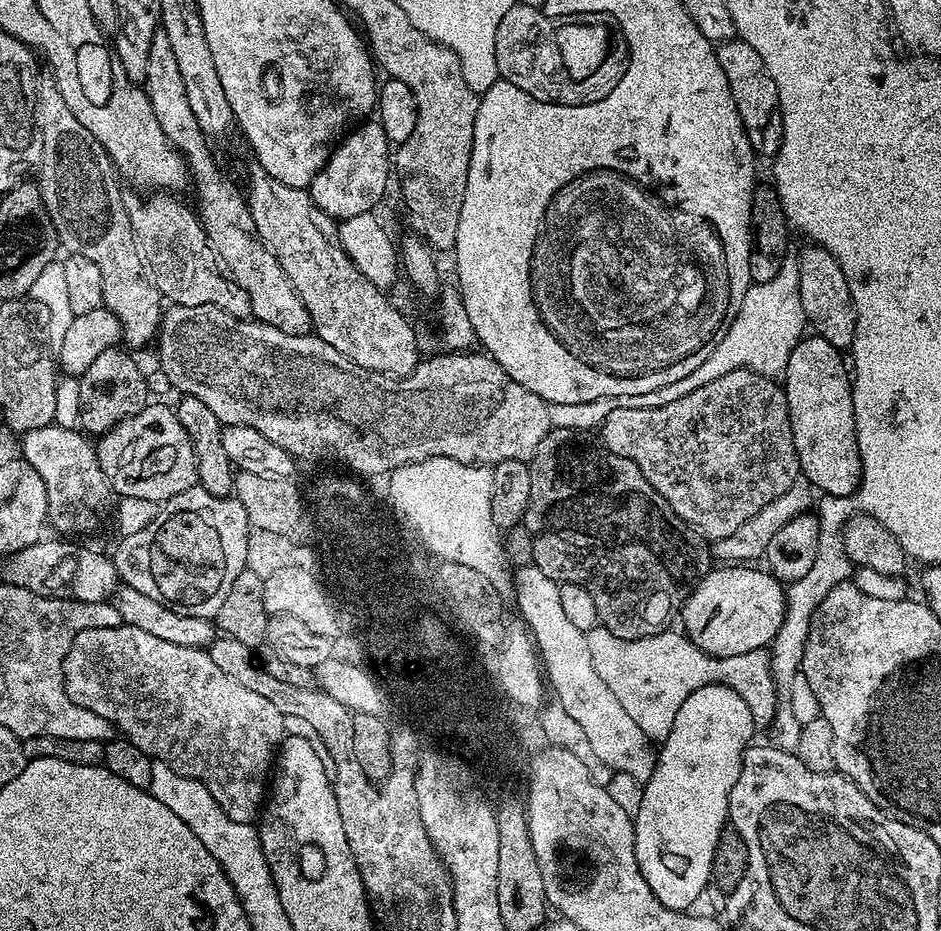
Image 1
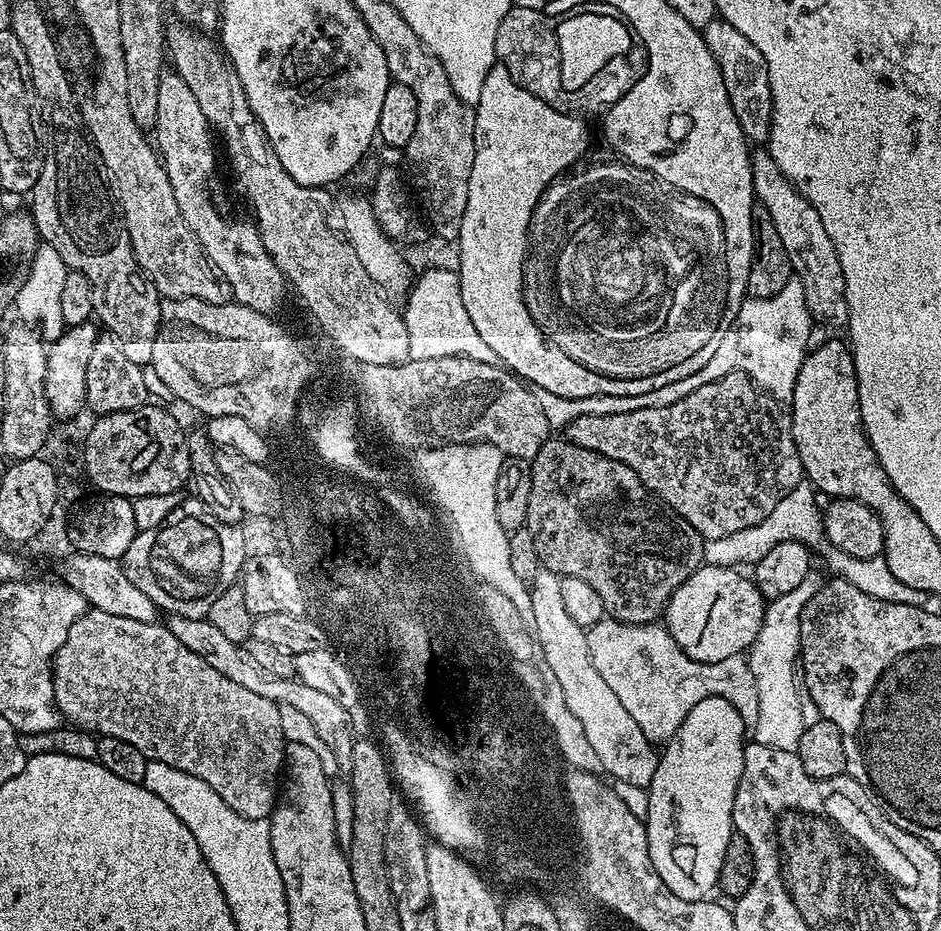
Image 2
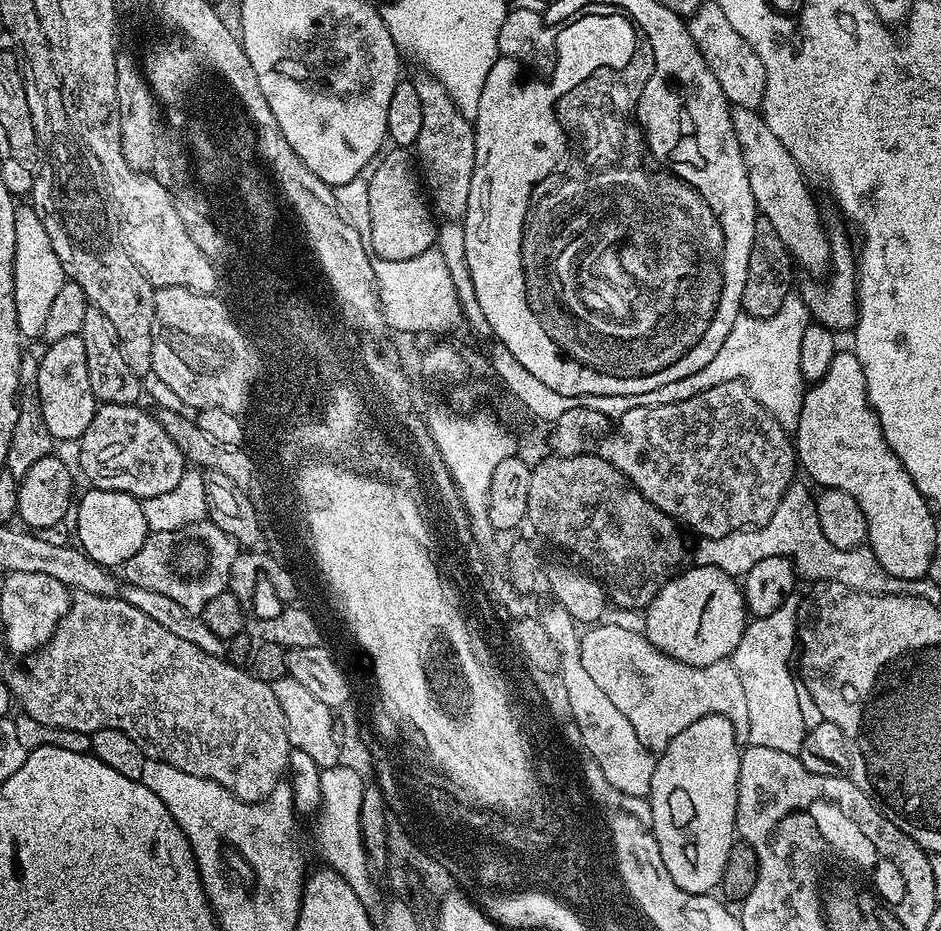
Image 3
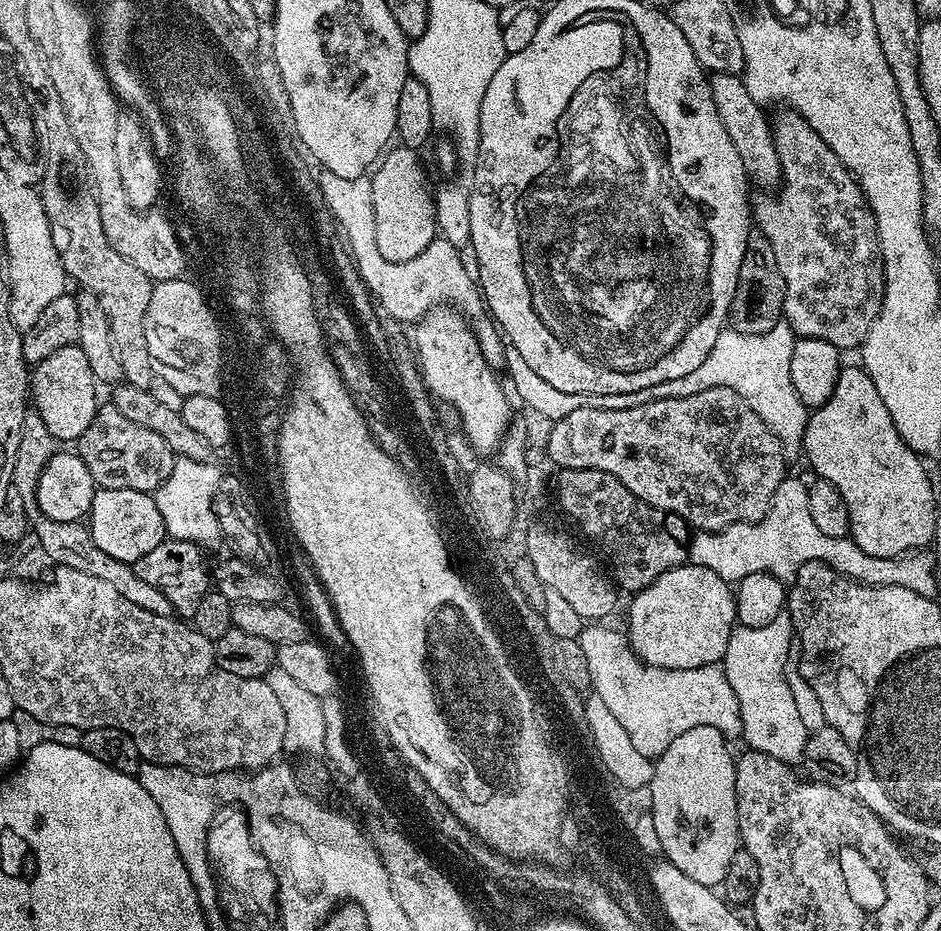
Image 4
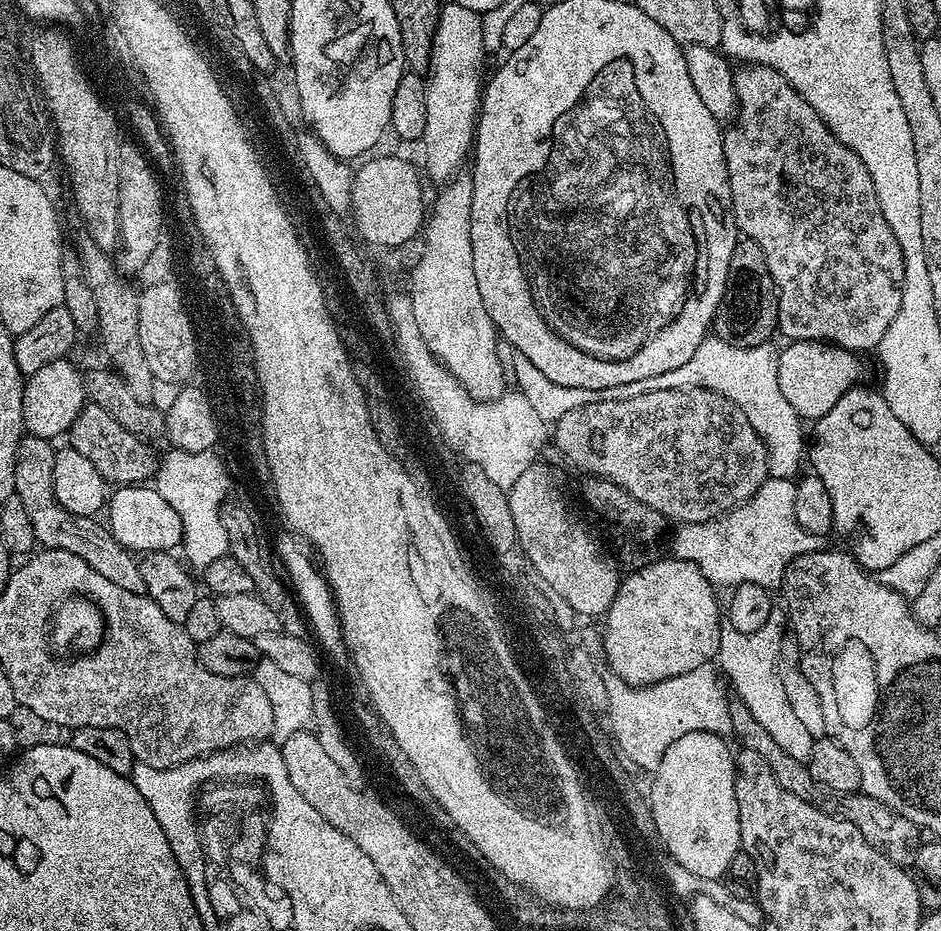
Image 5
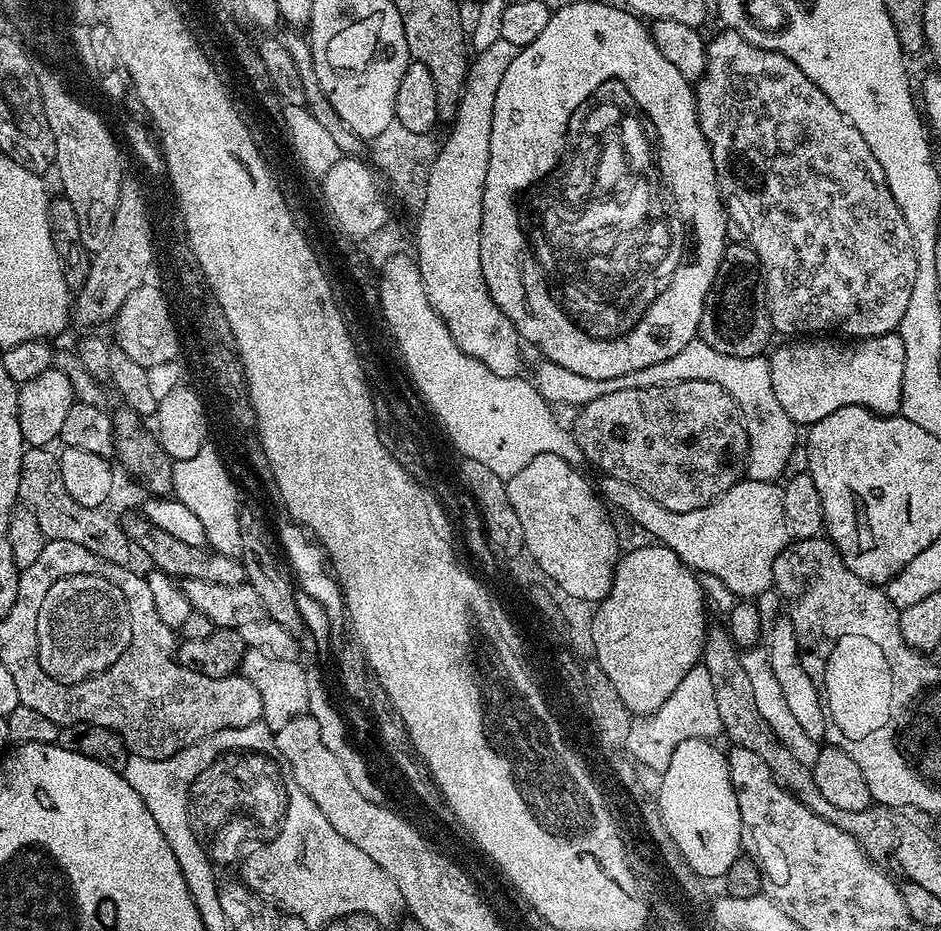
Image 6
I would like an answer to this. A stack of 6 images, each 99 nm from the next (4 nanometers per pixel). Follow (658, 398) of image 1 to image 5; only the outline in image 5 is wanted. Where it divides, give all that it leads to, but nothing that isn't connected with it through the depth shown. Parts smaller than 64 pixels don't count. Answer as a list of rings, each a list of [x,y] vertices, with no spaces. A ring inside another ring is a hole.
[[[714,334],[704,337],[704,341],[694,350],[694,354],[682,366],[666,370],[655,378],[642,378],[642,382],[630,382],[626,386],[614,386],[611,390],[616,399],[620,396],[638,398],[638,394],[650,394],[653,390],[682,390],[683,388],[705,388],[711,392],[721,392],[730,402],[734,402],[746,414],[750,426],[762,438],[768,448],[769,477],[795,477],[800,468],[800,460],[806,456],[806,428],[800,415],[786,402],[782,386],[778,386],[779,351],[771,343],[762,346],[730,346]]]

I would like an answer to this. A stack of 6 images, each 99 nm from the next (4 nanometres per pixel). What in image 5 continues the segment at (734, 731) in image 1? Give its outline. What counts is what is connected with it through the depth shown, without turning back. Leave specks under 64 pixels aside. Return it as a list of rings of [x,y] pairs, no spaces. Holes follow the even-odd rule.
[[[695,732],[694,734],[682,734],[678,742],[670,742],[670,746],[662,754],[659,764],[655,765],[656,777],[652,780],[652,801],[650,807],[653,812],[654,825],[657,826],[659,841],[664,844],[664,849],[678,863],[686,868],[694,878],[700,880],[720,880],[726,874],[734,854],[742,849],[740,846],[740,823],[738,822],[738,798],[734,794],[734,778],[736,777],[736,762],[733,749],[728,749],[729,741],[722,736],[715,736],[709,732]]]

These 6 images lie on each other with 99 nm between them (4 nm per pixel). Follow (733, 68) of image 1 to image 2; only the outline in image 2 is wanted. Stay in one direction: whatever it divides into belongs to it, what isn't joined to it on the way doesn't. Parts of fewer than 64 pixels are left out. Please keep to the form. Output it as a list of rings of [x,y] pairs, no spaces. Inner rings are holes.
[[[711,20],[702,29],[702,35],[710,54],[714,54],[714,62],[718,62],[722,82],[726,82],[730,106],[734,106],[734,114],[738,118],[738,126],[742,126],[742,134],[753,145],[763,145],[772,128],[772,91],[766,58],[762,58],[758,46],[754,46],[750,38],[744,37],[739,30],[734,30],[734,26],[730,26],[730,22],[725,20]]]

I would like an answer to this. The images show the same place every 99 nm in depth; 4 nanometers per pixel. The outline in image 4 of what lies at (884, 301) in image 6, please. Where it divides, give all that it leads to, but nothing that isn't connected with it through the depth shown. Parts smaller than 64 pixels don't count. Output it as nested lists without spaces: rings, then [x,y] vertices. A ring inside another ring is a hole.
[[[780,110],[771,121],[774,146],[778,150],[778,162],[782,166],[782,183],[775,194],[764,194],[760,201],[752,204],[752,218],[758,231],[768,239],[770,246],[774,246],[774,262],[778,262],[778,270],[782,270],[782,282],[784,283],[784,315],[783,319],[792,327],[793,333],[800,338],[818,338],[822,342],[830,342],[835,348],[847,350],[847,348],[859,349],[863,345],[866,334],[870,334],[870,326],[880,313],[882,298],[884,297],[884,258],[880,255],[880,239],[876,233],[874,214],[870,210],[868,200],[864,197],[864,191],[860,188],[855,176],[848,171],[838,154],[818,138],[818,134],[797,112]]]

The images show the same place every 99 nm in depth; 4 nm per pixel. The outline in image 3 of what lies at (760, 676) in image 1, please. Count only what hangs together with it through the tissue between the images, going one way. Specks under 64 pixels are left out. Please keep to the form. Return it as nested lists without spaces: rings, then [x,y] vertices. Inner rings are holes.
[[[597,622],[587,629],[580,638],[580,657],[582,666],[590,673],[590,684],[599,686],[606,698],[630,718],[630,726],[634,726],[634,734],[638,734],[642,746],[646,746],[654,754],[664,751],[664,747],[690,722],[698,722],[698,718],[706,718],[710,714],[718,714],[722,718],[730,718],[730,726],[736,731],[737,744],[744,746],[750,738],[750,713],[746,707],[746,693],[742,690],[742,681],[738,678],[738,670],[731,659],[714,662],[714,666],[686,666],[686,662],[678,662],[661,652],[648,641],[643,631],[623,628],[620,624]]]

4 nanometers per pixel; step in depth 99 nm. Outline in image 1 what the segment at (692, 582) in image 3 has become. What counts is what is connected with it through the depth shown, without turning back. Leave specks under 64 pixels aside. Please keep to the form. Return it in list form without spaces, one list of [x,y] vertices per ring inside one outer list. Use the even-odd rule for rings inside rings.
[[[716,566],[696,583],[688,599],[684,601],[682,631],[688,639],[711,656],[730,658],[734,654],[746,654],[750,650],[767,649],[784,621],[785,585],[772,577],[771,572],[760,566]]]

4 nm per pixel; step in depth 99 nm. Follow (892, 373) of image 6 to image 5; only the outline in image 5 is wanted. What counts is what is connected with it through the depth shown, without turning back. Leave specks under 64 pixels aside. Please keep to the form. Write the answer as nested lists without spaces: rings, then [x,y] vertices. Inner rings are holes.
[[[793,340],[785,345],[779,349],[778,386],[782,386],[786,402],[794,406],[801,421],[815,422],[859,381],[856,380],[860,376],[860,364],[856,361],[859,359],[848,349],[822,340]]]

